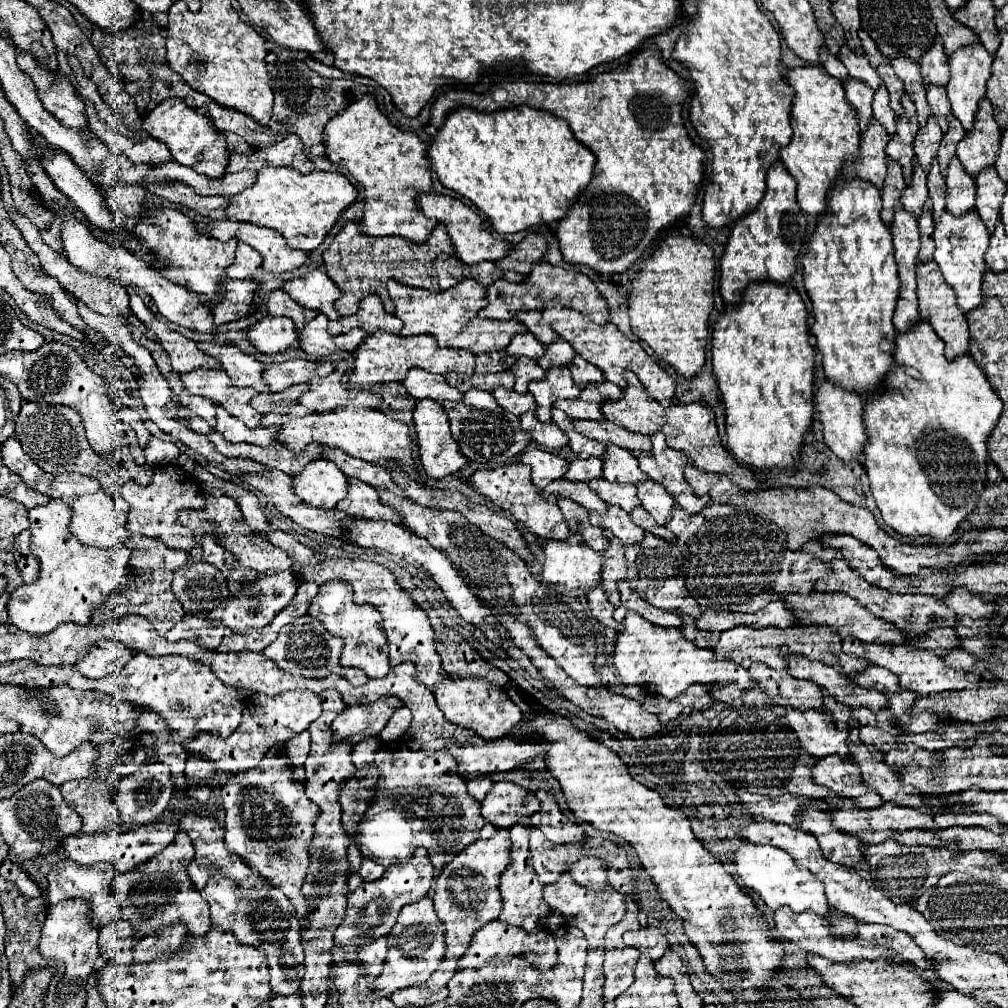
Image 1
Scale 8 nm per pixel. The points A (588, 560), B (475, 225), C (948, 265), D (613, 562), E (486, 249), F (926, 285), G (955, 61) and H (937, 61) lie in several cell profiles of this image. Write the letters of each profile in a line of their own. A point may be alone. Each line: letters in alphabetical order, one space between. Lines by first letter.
A
B E
C
D
F
G
H

